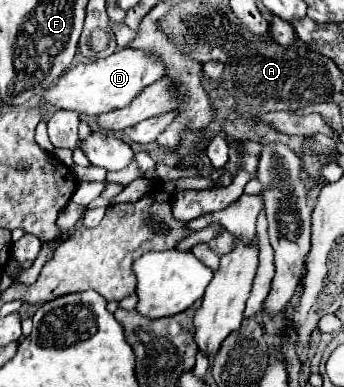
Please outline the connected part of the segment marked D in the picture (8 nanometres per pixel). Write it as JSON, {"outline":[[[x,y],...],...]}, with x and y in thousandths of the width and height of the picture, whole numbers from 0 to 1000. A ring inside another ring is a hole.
{"outline":[[[337,129],[314,150],[291,150],[250,165],[209,171],[169,212],[128,238],[128,274],[163,284],[215,284],[233,300],[285,300],[297,289],[320,289],[366,274],[390,258],[407,233],[477,196],[477,171],[424,134],[407,129]]]}

